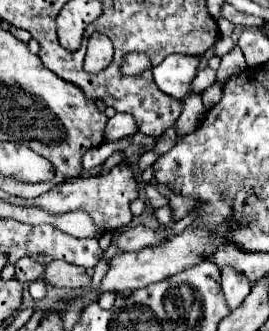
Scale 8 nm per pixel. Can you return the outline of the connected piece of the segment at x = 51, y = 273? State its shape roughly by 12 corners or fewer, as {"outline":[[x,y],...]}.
{"outline":[[63,261],[45,265],[51,287],[81,289],[91,281],[83,267]]}

